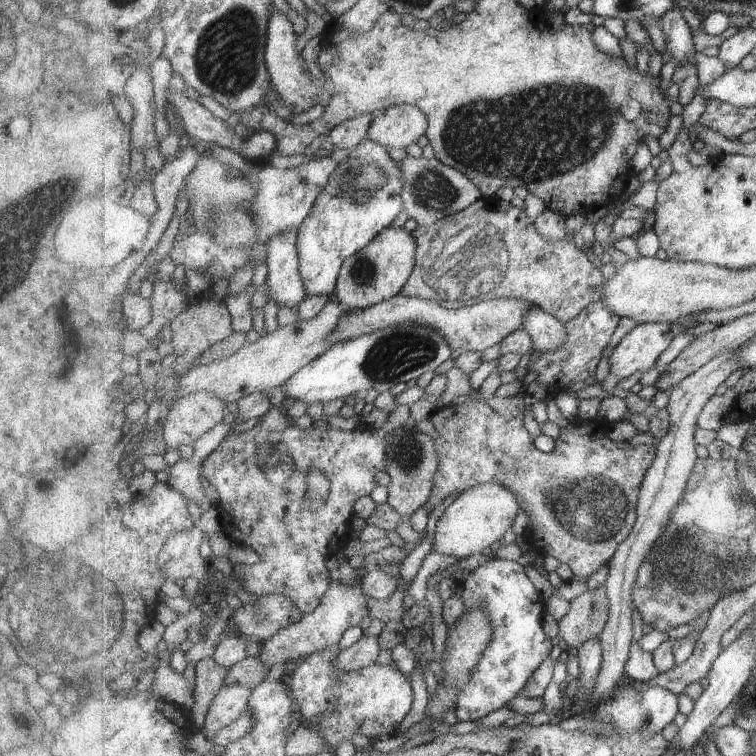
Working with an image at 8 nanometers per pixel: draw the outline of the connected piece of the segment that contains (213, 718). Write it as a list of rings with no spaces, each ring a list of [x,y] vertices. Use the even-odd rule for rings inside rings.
[[[239,684],[225,685],[211,704],[207,719],[202,729],[206,738],[211,740],[226,727],[235,723],[244,713],[253,690]]]

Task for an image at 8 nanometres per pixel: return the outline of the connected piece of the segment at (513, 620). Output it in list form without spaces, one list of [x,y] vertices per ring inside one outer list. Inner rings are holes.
[[[494,558],[482,566],[471,571],[462,584],[461,596],[463,599],[463,616],[469,610],[482,609],[489,618],[493,635],[489,646],[483,652],[481,661],[474,667],[470,680],[460,686],[458,700],[454,710],[460,721],[476,721],[494,710],[505,707],[513,698],[524,693],[531,676],[541,667],[541,664],[550,658],[553,650],[553,640],[543,630],[543,619],[546,614],[546,604],[541,592],[525,574],[525,568],[519,562],[499,560]]]

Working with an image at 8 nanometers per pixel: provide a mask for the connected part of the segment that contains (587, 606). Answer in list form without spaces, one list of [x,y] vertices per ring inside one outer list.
[[[604,585],[587,590],[570,601],[570,610],[558,622],[559,635],[568,648],[580,647],[598,638],[609,621],[610,601]]]

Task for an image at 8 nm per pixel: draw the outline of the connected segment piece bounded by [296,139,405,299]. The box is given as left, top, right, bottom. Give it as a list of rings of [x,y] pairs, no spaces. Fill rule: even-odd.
[[[370,139],[363,140],[345,161],[338,162],[330,182],[324,187],[312,214],[303,222],[298,230],[297,251],[300,255],[300,272],[308,290],[308,296],[327,295],[334,297],[336,285],[340,278],[344,263],[367,247],[379,234],[389,229],[393,222],[400,217],[404,210],[404,172],[401,171],[399,161],[392,158],[390,149]]]

